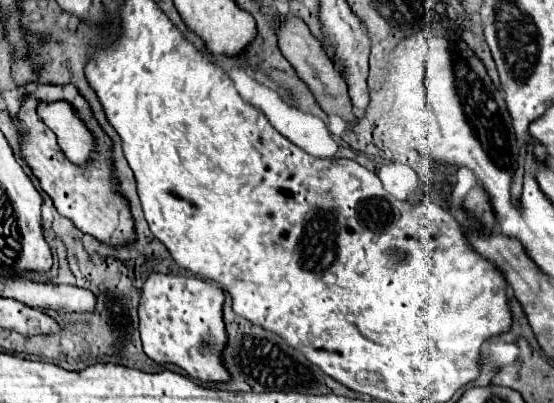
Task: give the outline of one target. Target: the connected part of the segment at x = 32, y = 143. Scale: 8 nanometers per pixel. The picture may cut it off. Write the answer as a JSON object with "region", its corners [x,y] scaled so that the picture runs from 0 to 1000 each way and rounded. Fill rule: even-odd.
{"region":[[[72,208],[69,218],[54,223],[51,238],[43,243],[29,298],[32,298],[32,323],[43,333],[40,387],[51,402],[51,412],[58,417],[61,437],[69,437],[76,471],[97,496],[101,521],[112,536],[126,541],[141,571],[170,586],[173,596],[181,596],[195,610],[235,610],[235,605],[242,605],[245,566],[242,566],[235,506],[231,506],[227,486],[220,486],[213,476],[213,437],[206,427],[206,397],[202,397],[202,352],[191,337],[191,328],[184,323],[184,313],[177,308],[170,278],[162,278],[162,258],[155,258],[155,248],[141,228],[141,218],[134,218],[130,208],[116,208],[116,213],[79,213],[79,208]],[[72,248],[79,248],[79,253],[119,248],[144,278],[148,298],[170,328],[170,342],[177,352],[177,382],[170,387],[166,407],[137,412],[116,387],[116,377],[108,372],[108,362],[101,352],[101,333],[90,318],[83,318],[76,293],[65,283],[65,258]]]}

